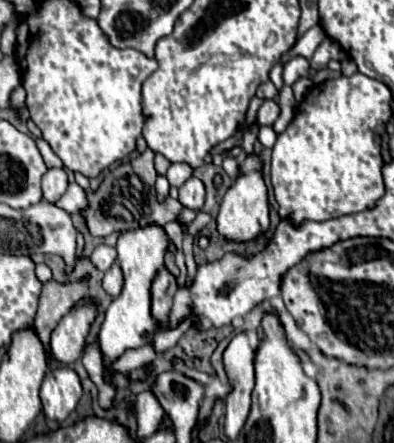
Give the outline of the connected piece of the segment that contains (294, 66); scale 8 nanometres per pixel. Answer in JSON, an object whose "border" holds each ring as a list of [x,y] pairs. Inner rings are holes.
{"border":[[[292,57],[286,65],[284,65],[284,83],[286,85],[294,85],[300,77],[306,77],[310,71],[310,63],[304,57]]]}

